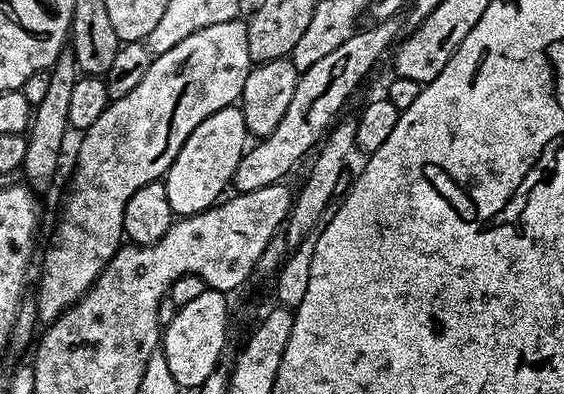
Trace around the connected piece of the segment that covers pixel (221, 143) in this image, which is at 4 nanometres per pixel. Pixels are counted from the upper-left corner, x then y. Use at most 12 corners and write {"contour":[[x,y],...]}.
{"contour":[[239,106],[193,130],[162,180],[177,217],[204,212],[249,143]]}

